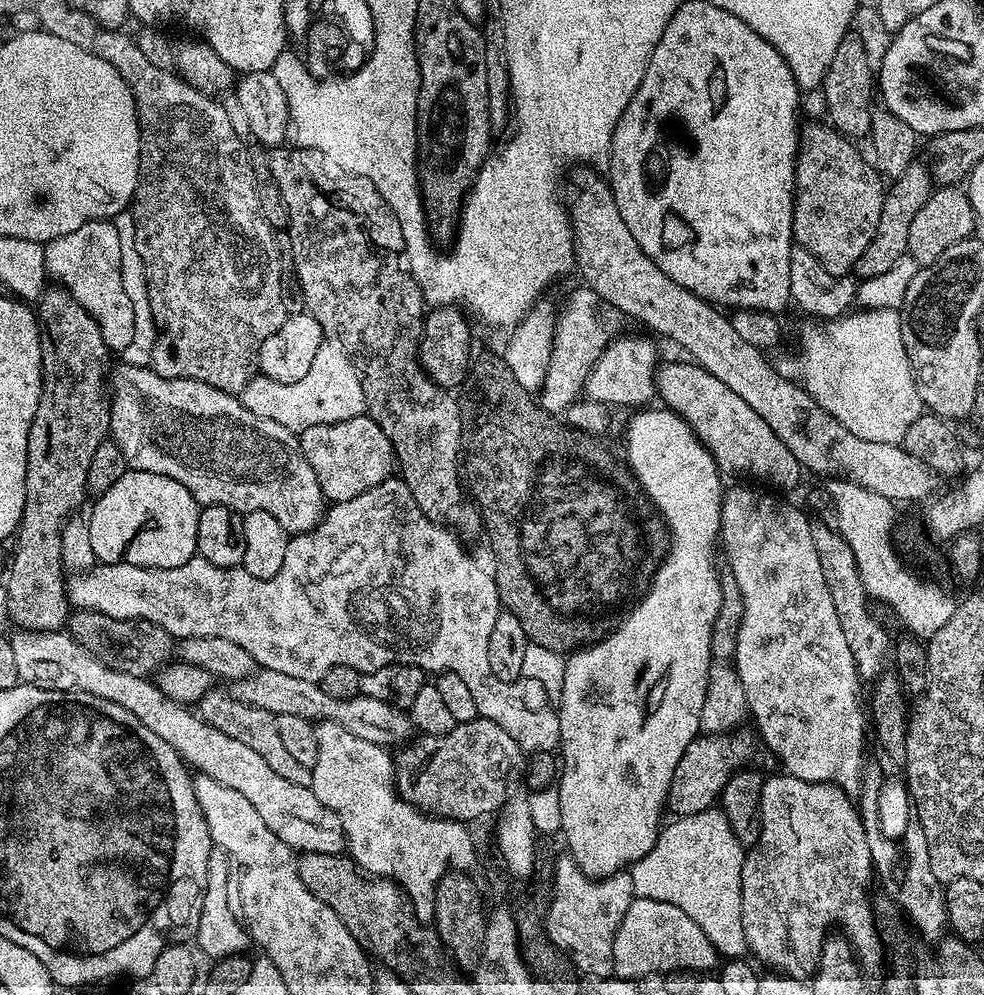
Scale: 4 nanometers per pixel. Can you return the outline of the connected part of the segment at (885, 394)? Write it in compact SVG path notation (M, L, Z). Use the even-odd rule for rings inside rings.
M895 308L852 310L827 322L810 322L800 332L800 353L792 364L791 375L812 396L817 407L828 412L846 430L870 442L900 444L906 438L910 422L925 411L920 401L916 373L906 354L902 338L902 316Z

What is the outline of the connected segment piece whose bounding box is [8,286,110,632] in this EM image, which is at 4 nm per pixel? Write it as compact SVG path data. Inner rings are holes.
M59 286L45 287L40 299L35 301L34 311L40 327L42 350L42 390L38 398L38 410L34 410L34 422L30 422L28 453L26 454L26 498L19 529L14 537L16 549L12 552L12 569L8 572L8 616L17 629L25 632L58 632L68 623L70 605L66 587L66 569L62 558L62 530L64 523L84 496L89 495L86 470L90 470L94 450L110 433L110 388L106 383L110 350L104 344L102 330L72 295Z

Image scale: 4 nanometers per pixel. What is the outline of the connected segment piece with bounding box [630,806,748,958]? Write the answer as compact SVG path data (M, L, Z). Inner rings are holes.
M713 806L693 816L673 819L673 824L665 823L650 850L637 864L632 865L632 890L639 898L650 898L658 902L670 902L694 918L702 928L702 934L710 938L717 953L724 958L740 958L748 952L746 934L742 926L742 866L746 849L738 842L730 822L726 822L719 807Z

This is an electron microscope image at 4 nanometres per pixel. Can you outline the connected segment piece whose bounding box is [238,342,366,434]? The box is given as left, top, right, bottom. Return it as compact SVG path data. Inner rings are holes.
M331 342L318 346L314 363L305 376L298 378L298 382L274 382L274 378L257 374L250 382L246 382L238 395L240 403L250 410L250 414L258 414L258 418L270 418L297 434L305 432L310 426L342 422L363 416L366 412L362 382L358 382L358 374L342 350Z

